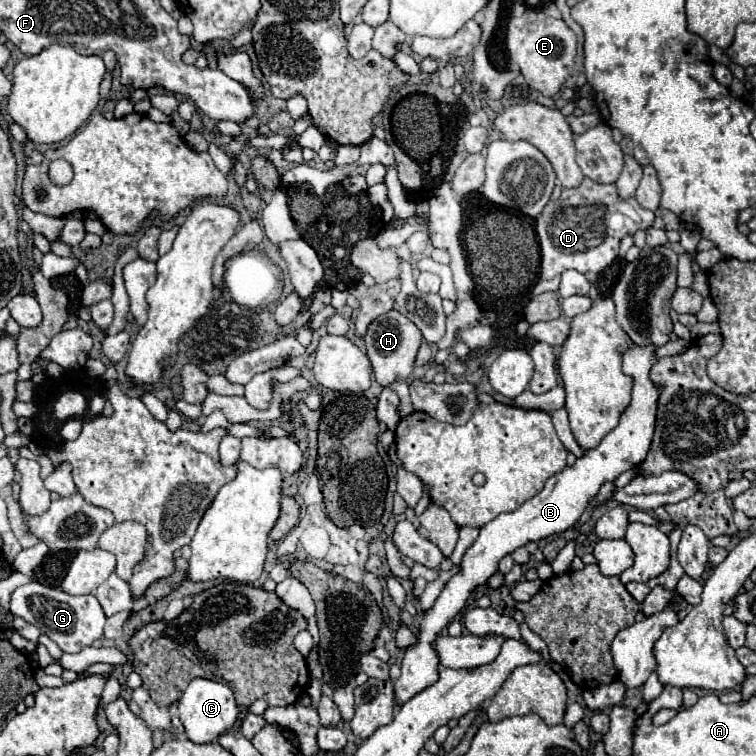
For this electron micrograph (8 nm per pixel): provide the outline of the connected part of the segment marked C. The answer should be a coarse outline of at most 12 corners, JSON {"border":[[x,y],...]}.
{"border":[[195,678],[179,698],[179,720],[195,744],[237,720],[231,688]]}

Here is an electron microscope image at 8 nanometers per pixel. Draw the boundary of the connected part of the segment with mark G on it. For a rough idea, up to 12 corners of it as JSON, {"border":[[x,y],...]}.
{"border":[[29,582],[11,614],[37,626],[63,652],[103,636],[93,594]]}

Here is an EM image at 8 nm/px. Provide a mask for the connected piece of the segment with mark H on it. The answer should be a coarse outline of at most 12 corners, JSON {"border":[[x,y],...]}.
{"border":[[397,310],[365,332],[375,380],[409,378],[423,336]]}

